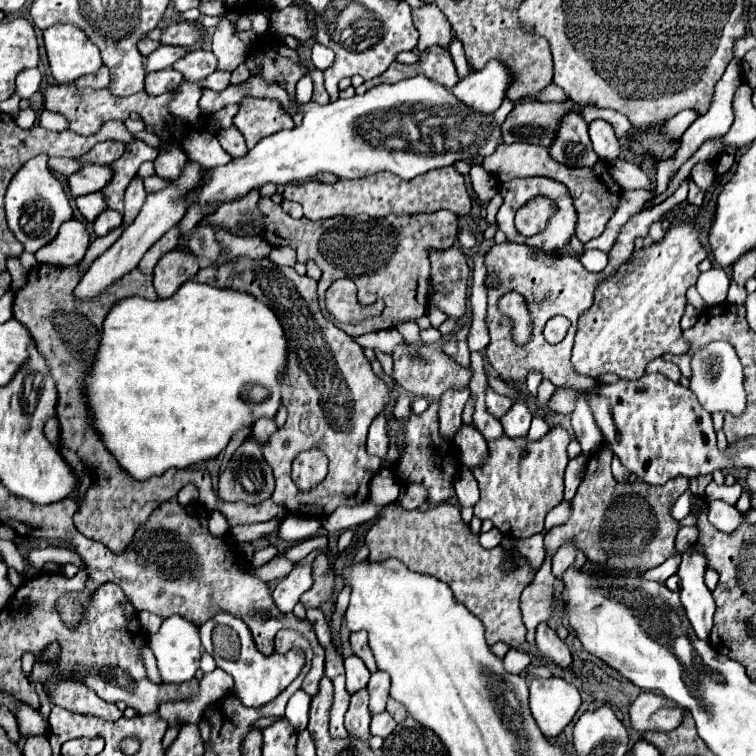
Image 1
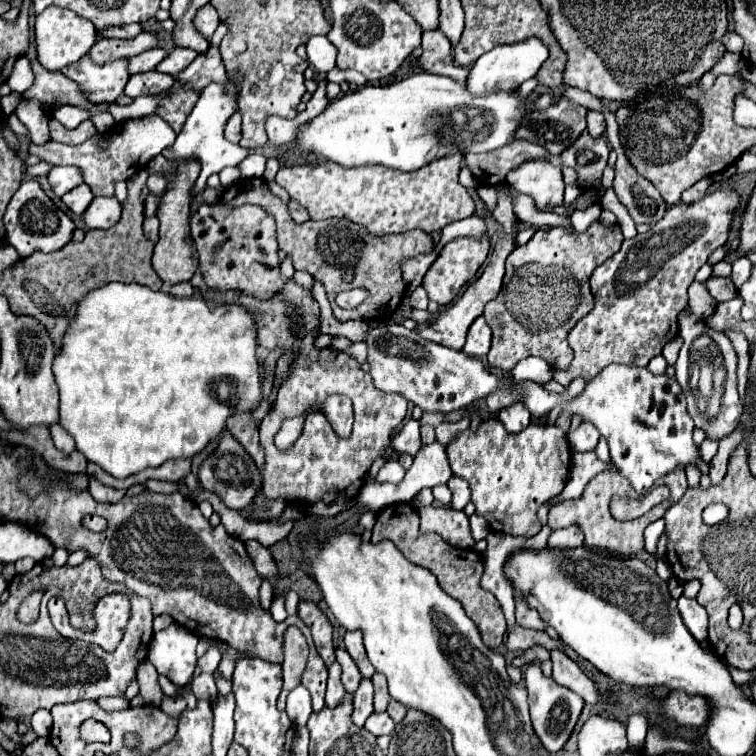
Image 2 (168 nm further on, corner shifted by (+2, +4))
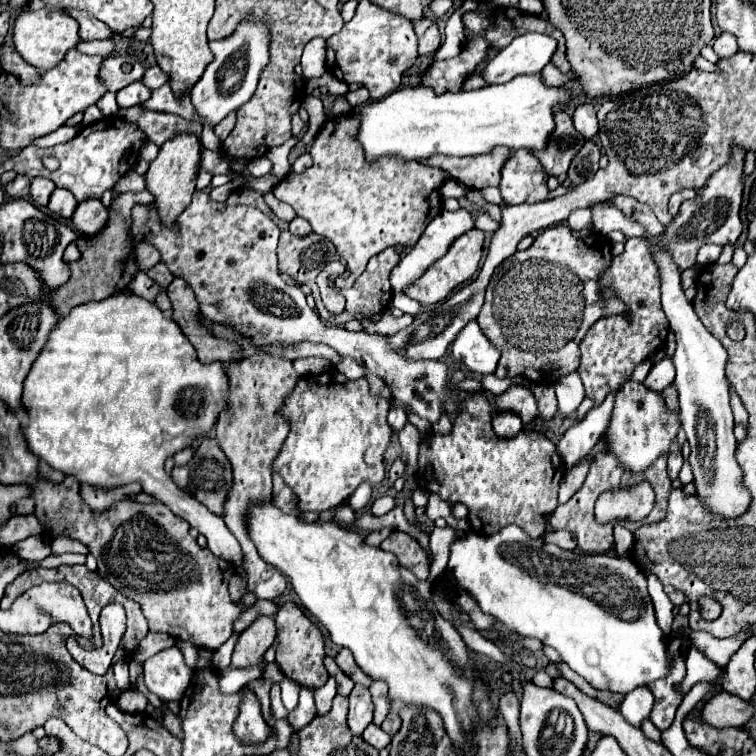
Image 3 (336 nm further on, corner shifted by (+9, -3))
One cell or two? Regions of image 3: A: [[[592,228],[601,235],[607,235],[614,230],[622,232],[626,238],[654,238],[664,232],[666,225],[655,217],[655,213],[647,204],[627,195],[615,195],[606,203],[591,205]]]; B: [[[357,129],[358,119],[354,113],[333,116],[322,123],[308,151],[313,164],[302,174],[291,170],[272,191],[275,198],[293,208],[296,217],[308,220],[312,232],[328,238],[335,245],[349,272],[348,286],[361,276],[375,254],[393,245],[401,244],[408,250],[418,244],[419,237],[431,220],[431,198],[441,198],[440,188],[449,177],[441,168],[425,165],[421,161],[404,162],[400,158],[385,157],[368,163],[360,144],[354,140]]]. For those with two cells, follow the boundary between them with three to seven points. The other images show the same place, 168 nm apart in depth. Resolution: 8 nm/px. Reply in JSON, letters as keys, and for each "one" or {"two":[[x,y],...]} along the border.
{"A":{"two":[[607,202],[636,221],[649,237]]},"B":"one"}

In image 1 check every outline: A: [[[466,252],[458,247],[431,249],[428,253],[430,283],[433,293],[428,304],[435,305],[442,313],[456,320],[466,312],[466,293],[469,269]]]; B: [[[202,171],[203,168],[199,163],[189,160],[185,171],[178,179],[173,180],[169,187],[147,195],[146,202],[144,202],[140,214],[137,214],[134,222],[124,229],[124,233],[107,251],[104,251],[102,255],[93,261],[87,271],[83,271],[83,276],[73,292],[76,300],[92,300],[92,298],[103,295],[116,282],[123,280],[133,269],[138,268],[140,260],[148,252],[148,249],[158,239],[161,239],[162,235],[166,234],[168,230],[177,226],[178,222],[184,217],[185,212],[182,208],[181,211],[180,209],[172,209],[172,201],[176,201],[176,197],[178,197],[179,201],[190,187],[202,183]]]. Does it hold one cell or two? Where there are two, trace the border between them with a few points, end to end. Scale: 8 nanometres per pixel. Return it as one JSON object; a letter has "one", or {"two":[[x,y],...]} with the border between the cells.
{"A":"one","B":"one"}

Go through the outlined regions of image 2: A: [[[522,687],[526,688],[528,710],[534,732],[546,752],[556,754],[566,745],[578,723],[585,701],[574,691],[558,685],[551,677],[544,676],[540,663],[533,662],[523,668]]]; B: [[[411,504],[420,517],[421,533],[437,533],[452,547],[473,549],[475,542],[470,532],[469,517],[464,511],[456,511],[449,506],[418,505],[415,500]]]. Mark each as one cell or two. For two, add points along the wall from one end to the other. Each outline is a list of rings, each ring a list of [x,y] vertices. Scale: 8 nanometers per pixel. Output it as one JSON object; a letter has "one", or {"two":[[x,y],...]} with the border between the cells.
{"A":"one","B":"one"}

